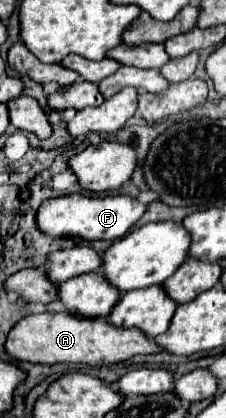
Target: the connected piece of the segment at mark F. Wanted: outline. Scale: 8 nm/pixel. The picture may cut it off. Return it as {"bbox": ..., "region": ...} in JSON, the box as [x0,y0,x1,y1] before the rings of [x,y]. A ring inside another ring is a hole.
{"bbox":[38,194,146,242],"region":[[[68,194],[62,198],[44,200],[38,210],[40,230],[50,236],[66,236],[66,238],[84,238],[88,242],[94,240],[118,240],[122,238],[130,226],[134,226],[142,214],[146,212],[146,204],[138,202],[132,196],[104,196],[104,198],[88,198],[82,194]]]}

